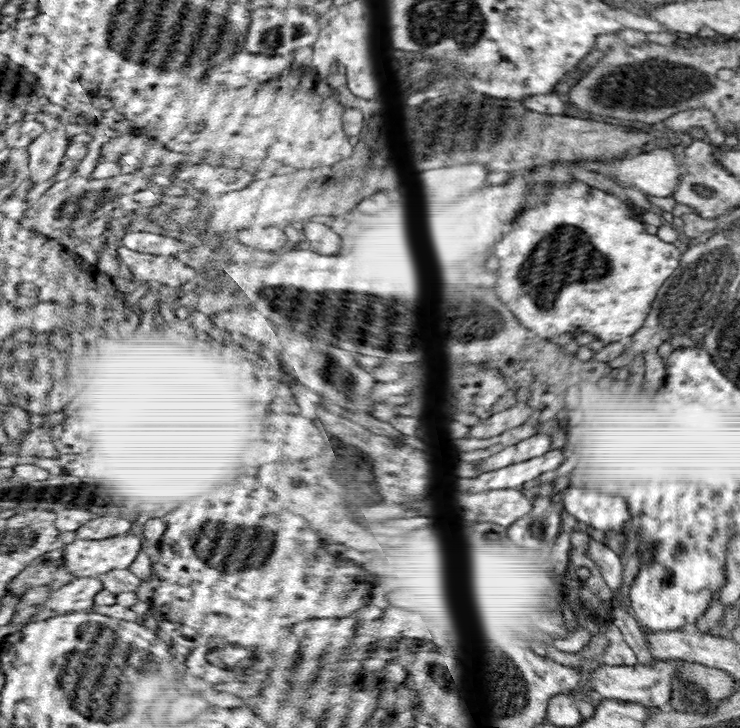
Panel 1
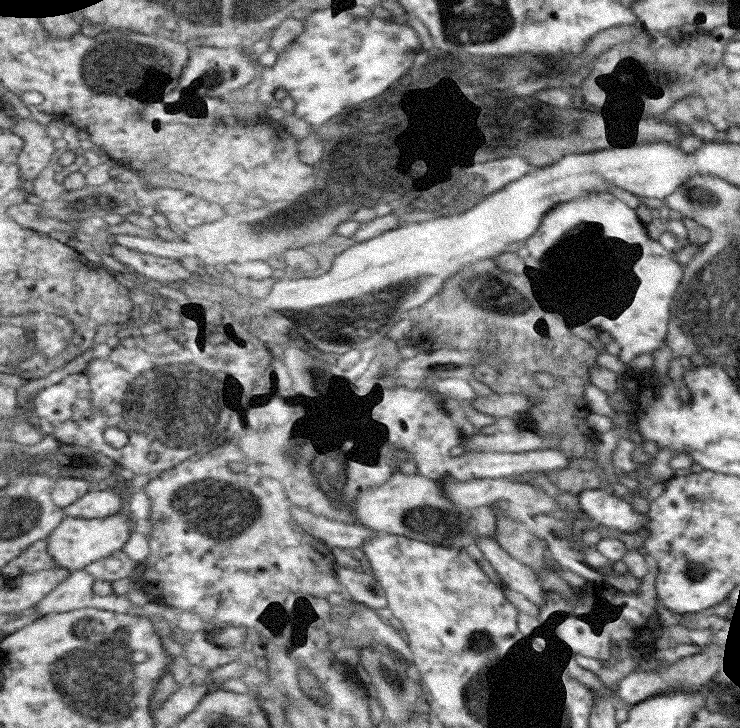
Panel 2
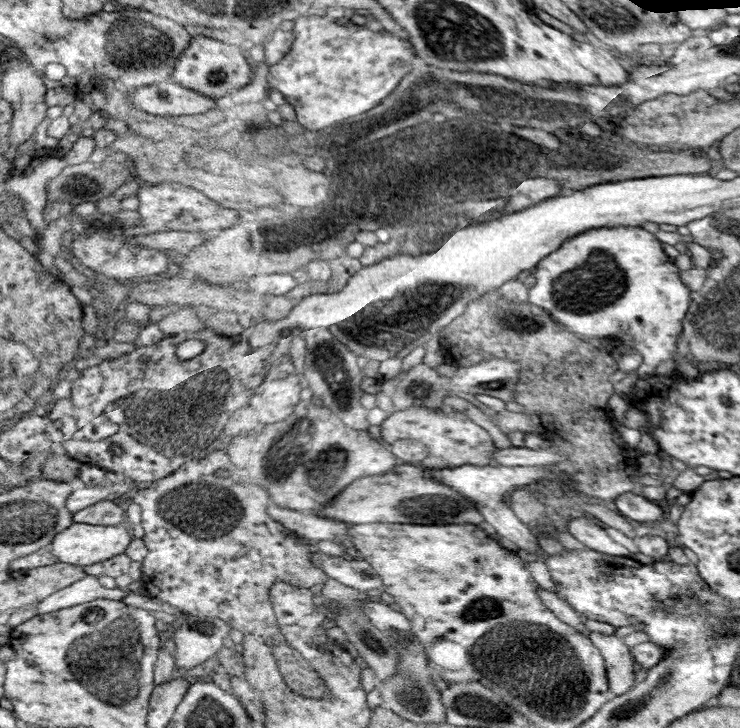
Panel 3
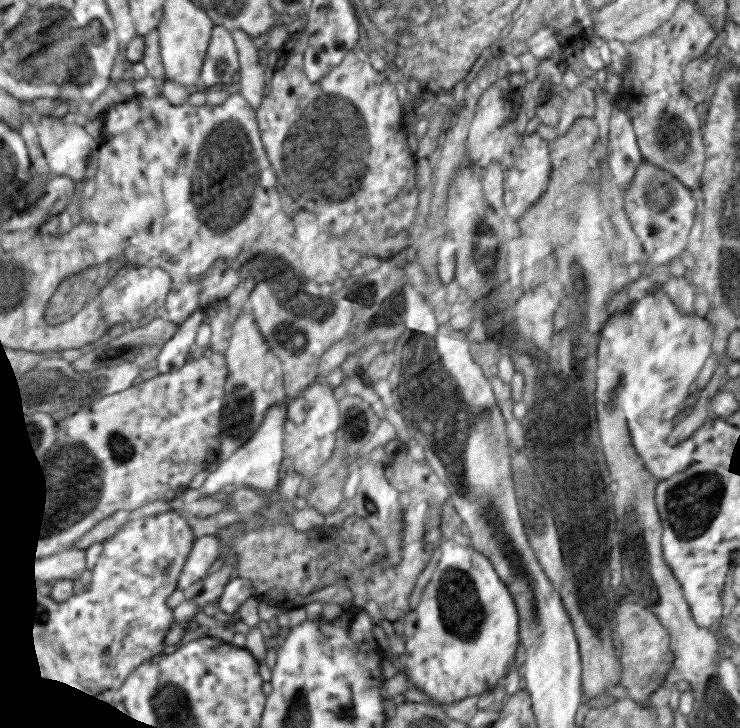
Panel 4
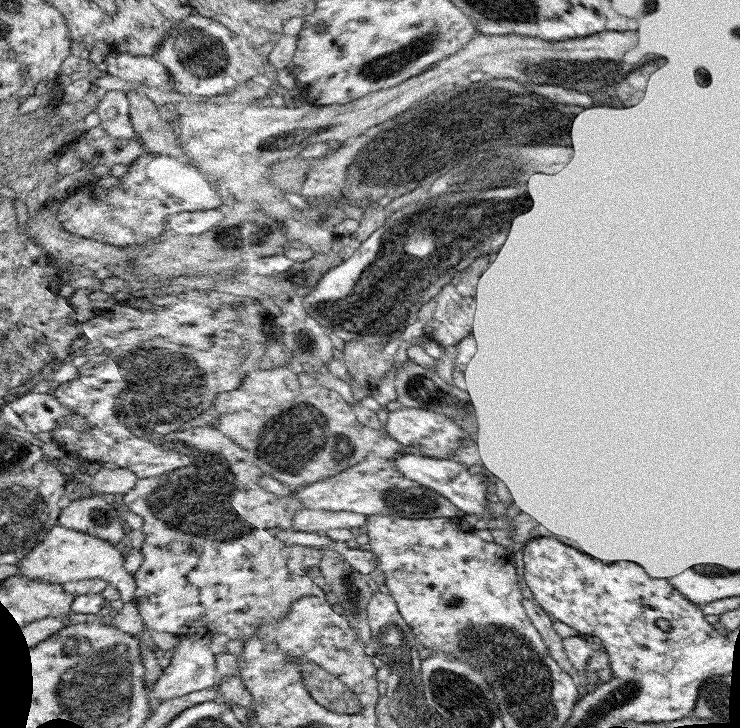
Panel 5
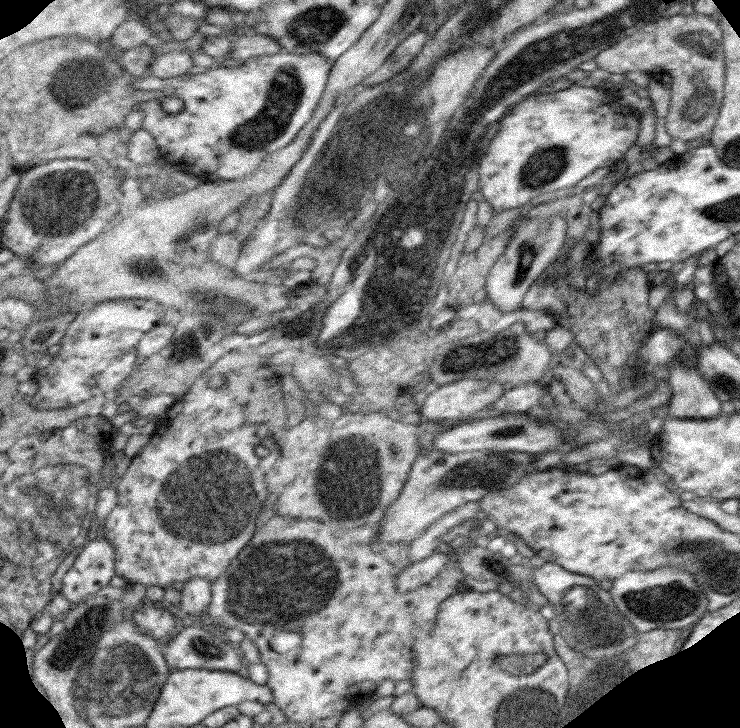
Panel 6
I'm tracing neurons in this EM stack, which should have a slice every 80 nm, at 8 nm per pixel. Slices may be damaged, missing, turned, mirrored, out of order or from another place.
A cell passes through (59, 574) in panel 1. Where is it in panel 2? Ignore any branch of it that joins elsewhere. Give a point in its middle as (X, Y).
(35, 559)

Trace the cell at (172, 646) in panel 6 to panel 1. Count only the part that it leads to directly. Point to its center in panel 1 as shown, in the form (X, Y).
(100, 529)

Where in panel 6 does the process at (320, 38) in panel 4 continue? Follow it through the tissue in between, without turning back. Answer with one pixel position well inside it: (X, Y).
(94, 570)

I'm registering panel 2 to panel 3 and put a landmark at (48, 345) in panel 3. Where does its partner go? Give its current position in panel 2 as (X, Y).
(91, 316)

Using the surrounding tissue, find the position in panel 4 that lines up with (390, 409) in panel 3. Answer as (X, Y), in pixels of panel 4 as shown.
(340, 387)

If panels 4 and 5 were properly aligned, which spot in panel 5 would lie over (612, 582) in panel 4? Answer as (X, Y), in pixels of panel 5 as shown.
(584, 103)

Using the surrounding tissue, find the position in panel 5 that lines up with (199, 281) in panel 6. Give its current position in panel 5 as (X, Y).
(267, 190)

